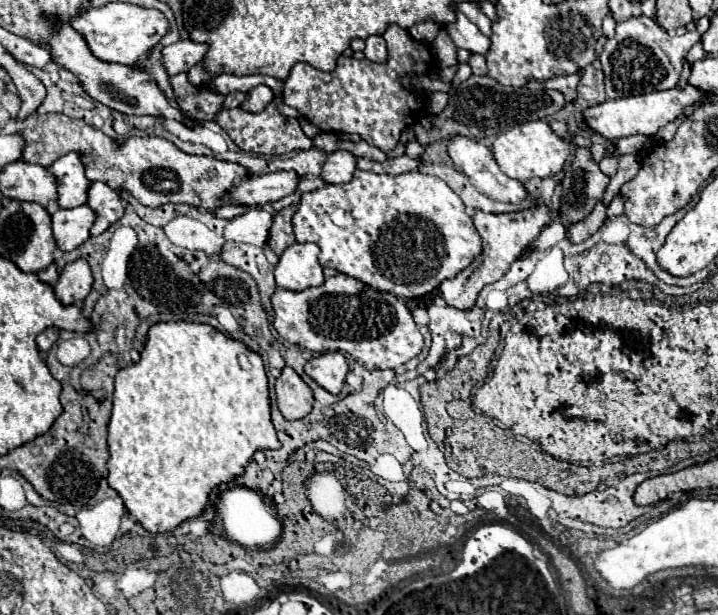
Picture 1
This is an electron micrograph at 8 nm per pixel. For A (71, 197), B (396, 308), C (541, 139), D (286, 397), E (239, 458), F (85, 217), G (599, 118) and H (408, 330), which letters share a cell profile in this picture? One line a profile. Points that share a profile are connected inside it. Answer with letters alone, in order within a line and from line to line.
A
B H
C
D
E
F
G

